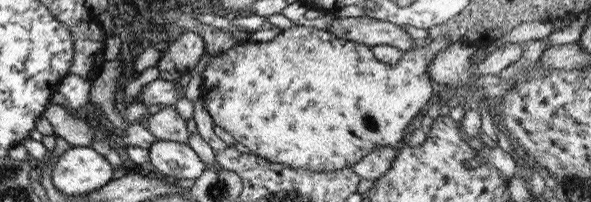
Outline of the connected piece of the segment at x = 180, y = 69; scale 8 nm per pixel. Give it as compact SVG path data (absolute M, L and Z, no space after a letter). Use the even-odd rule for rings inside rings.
M184 30L161 57L157 65L159 78L173 82L189 72L201 59L205 46L197 32Z

